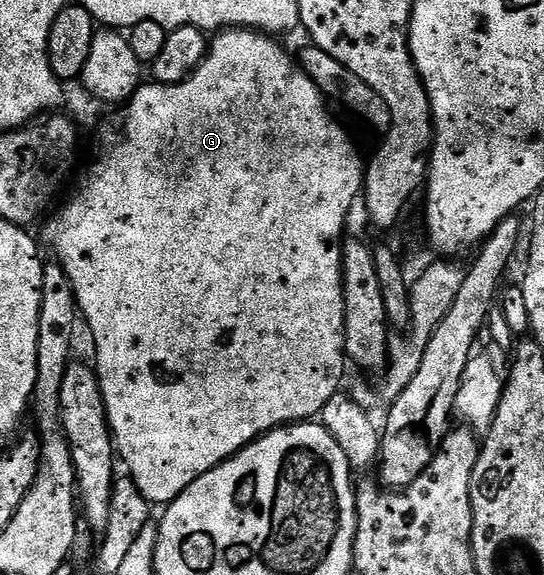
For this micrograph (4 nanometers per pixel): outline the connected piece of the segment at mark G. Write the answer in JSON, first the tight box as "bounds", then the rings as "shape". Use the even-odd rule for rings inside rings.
{"bounds":[46,29,364,505],"shape":[[[227,29],[213,36],[209,44],[209,51],[197,70],[182,83],[166,86],[157,81],[151,82],[151,87],[142,85],[133,95],[133,98],[125,104],[126,120],[107,137],[103,143],[94,147],[94,160],[90,163],[90,172],[82,183],[82,188],[71,197],[70,203],[66,203],[58,211],[58,216],[46,227],[46,239],[54,250],[53,258],[64,269],[64,273],[72,281],[74,296],[78,302],[78,309],[81,318],[90,326],[90,335],[94,338],[94,351],[98,354],[96,370],[100,389],[106,406],[106,416],[110,422],[110,434],[114,437],[114,445],[117,454],[126,462],[125,469],[135,485],[151,505],[169,505],[178,496],[192,485],[204,473],[208,473],[213,467],[219,467],[242,451],[247,445],[254,442],[269,431],[275,431],[277,427],[285,427],[303,421],[313,420],[321,416],[322,410],[328,401],[332,400],[334,394],[340,391],[343,386],[342,374],[348,368],[346,357],[346,342],[344,341],[344,289],[342,288],[342,245],[346,231],[346,214],[354,207],[354,198],[361,196],[364,191],[364,159],[358,156],[356,148],[350,144],[346,131],[340,124],[334,123],[332,116],[326,112],[327,100],[321,91],[318,90],[309,77],[301,70],[296,69],[296,59],[289,55],[281,47],[277,38],[271,37],[261,31],[247,31],[245,29]]]}

